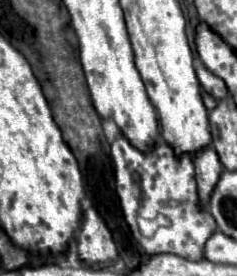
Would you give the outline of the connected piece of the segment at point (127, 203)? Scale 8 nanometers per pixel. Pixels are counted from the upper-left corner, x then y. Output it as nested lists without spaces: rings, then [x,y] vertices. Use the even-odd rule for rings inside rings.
[[[119,134],[117,140],[111,144],[111,158],[115,166],[115,192],[119,196],[125,222],[137,244],[149,256],[177,254],[189,260],[201,260],[203,246],[207,238],[215,232],[215,222],[213,218],[209,218],[209,212],[197,206],[197,182],[195,182],[195,168],[191,156],[183,154],[181,158],[175,158],[173,150],[163,140],[159,140],[155,150],[145,156],[137,148],[133,148],[123,134]],[[143,202],[153,204],[157,212],[161,212],[171,220],[169,228],[163,228],[163,232],[155,232],[151,238],[141,236],[137,228],[137,216]]]

